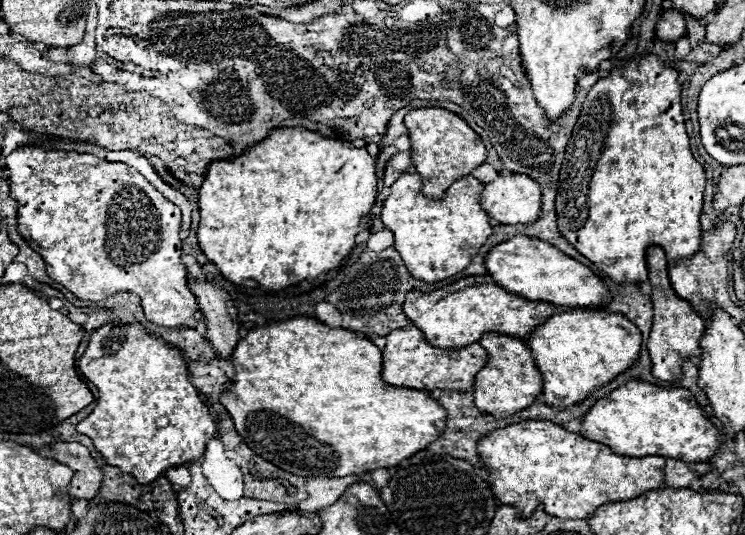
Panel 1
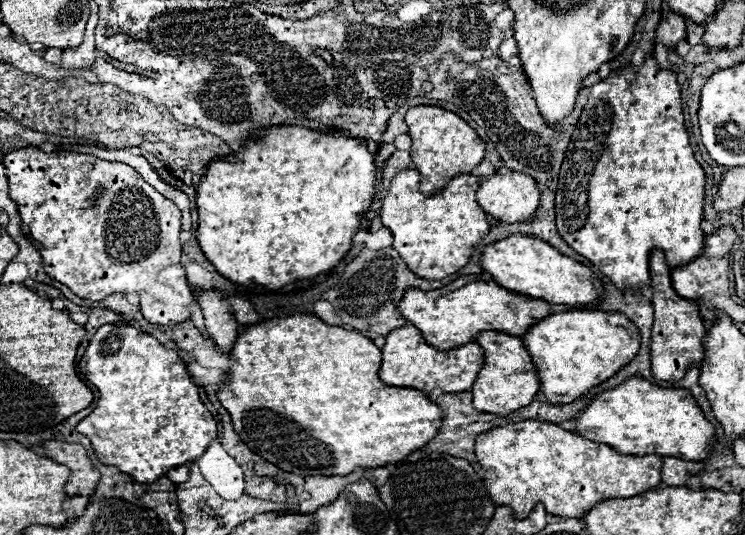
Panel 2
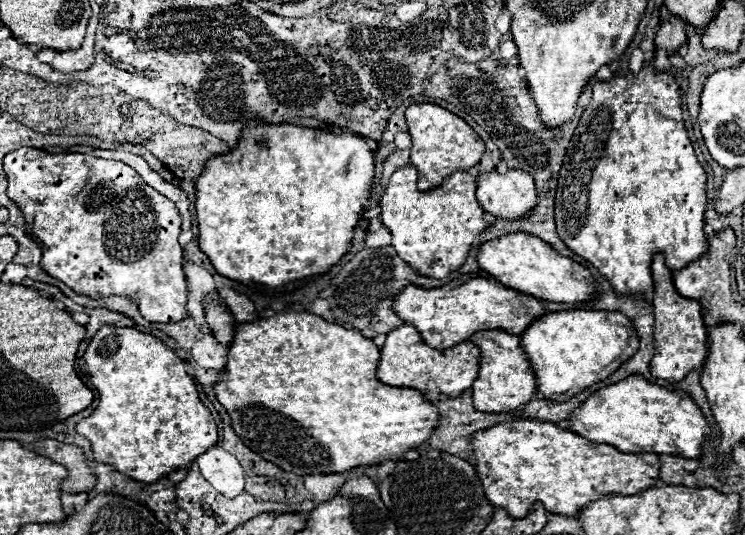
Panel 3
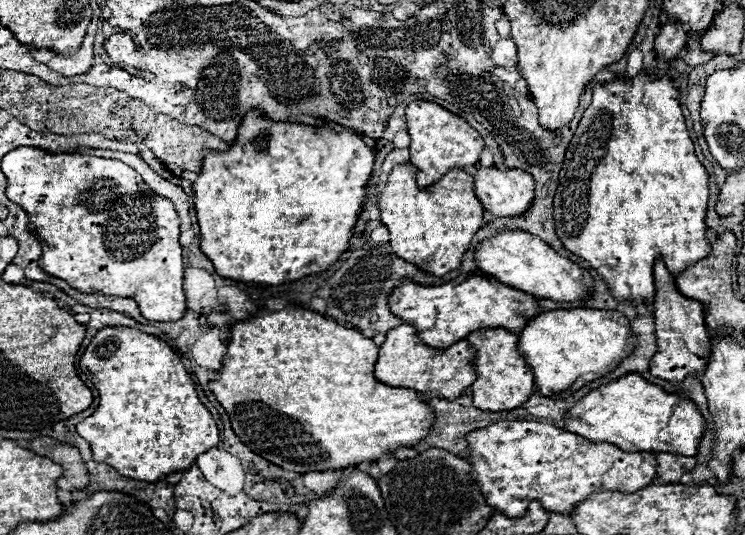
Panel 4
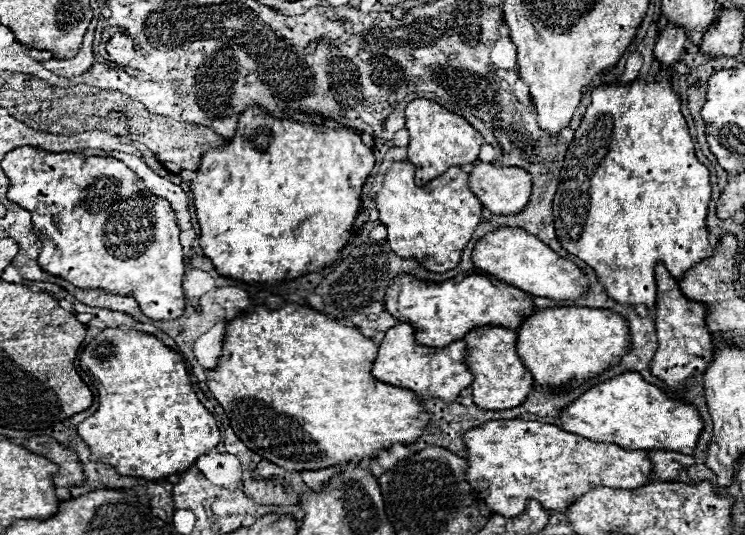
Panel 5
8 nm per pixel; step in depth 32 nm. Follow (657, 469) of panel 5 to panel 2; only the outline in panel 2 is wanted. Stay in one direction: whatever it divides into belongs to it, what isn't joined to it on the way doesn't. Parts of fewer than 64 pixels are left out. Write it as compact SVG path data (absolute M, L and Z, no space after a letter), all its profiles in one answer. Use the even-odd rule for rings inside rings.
M662 456L662 484L664 486L686 486L686 480L702 470L700 462L688 462L674 456Z

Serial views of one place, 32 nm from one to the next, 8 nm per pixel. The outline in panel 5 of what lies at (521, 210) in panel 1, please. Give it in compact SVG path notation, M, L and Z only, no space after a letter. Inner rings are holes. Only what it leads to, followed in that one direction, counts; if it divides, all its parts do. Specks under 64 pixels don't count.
M476 162L470 172L470 190L492 214L512 214L528 204L532 176L518 166Z

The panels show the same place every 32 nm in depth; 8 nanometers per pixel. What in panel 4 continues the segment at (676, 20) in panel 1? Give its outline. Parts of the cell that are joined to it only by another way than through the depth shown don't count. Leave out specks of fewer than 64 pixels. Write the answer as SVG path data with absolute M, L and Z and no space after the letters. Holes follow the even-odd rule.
M668 22L666 26L662 26L660 34L656 36L656 48L654 50L666 62L672 62L684 50L686 42L688 42L688 34L686 34L684 26L676 24L676 22Z

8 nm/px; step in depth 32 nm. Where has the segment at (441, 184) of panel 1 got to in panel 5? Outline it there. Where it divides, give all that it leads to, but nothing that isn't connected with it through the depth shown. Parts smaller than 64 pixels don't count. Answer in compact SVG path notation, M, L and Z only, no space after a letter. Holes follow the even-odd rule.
M416 98L406 106L406 128L410 132L408 162L416 166L416 184L434 180L450 166L474 164L478 160L480 146L484 144L484 138L468 124L466 118L448 112L440 104L426 98Z

